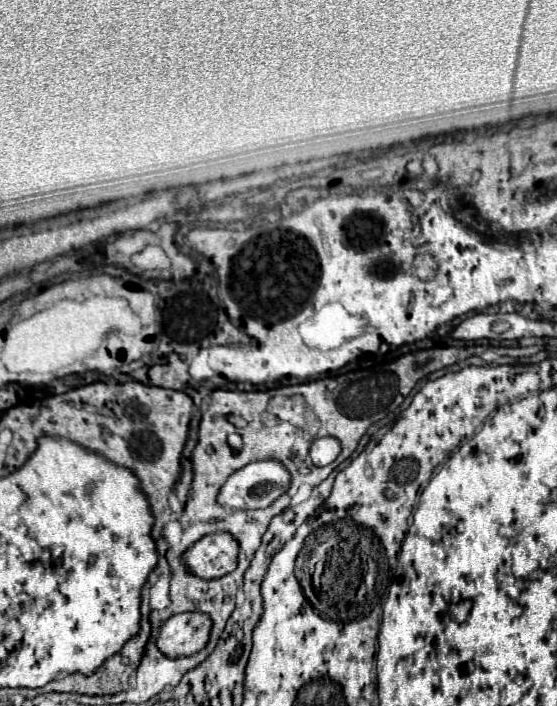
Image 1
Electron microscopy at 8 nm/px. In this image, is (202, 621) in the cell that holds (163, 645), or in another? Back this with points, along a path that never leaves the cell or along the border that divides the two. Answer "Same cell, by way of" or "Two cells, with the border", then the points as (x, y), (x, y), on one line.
Same cell, by way of (182, 650), (200, 634)

